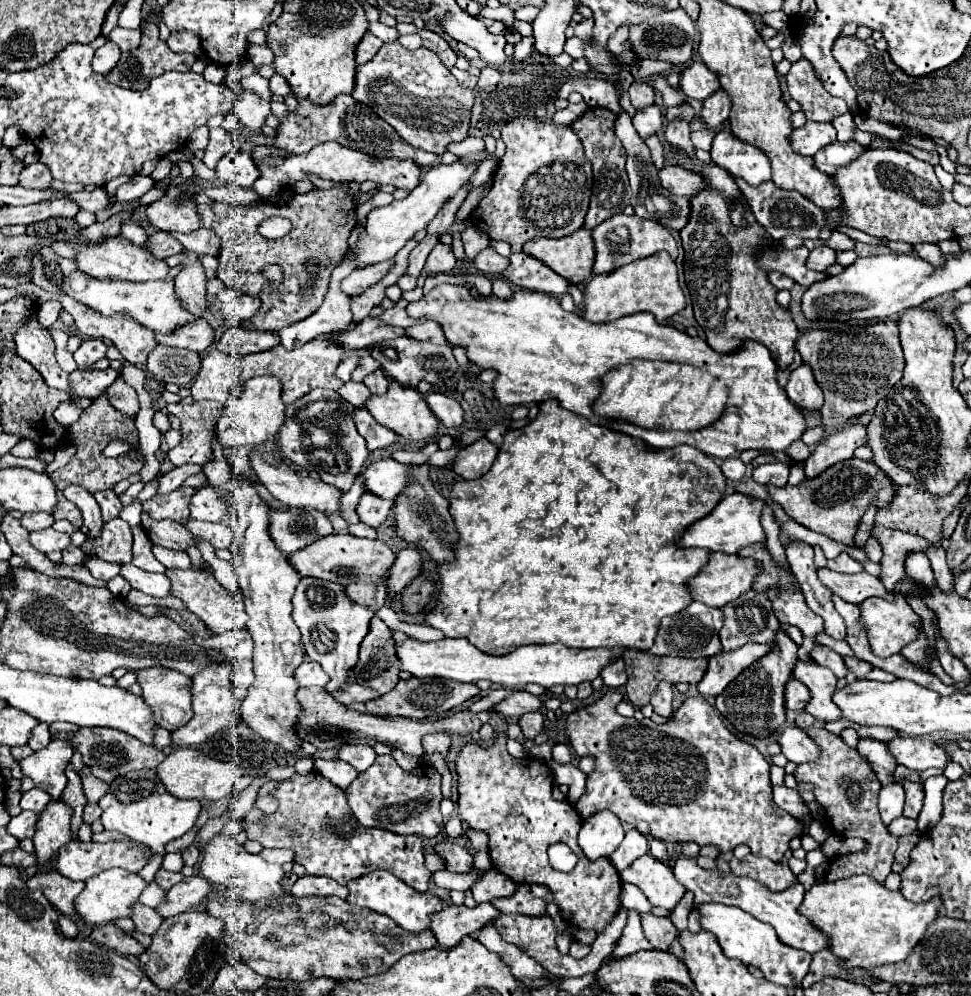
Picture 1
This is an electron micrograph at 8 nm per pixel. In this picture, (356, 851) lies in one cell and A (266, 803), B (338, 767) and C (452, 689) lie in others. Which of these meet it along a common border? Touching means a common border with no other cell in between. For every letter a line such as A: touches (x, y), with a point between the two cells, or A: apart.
A: touches (275, 802)
B: touches (329, 779)
C: apart

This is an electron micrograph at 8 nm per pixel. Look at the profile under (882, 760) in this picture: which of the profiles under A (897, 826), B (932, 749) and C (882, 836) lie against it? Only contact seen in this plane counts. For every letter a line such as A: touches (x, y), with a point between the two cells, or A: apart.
A: apart
B: touches (890, 754)
C: touches (869, 765)

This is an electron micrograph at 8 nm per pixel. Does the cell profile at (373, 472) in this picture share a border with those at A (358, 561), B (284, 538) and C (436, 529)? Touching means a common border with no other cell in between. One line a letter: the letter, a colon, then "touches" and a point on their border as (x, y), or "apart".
A: apart
B: apart
C: touches (405, 485)

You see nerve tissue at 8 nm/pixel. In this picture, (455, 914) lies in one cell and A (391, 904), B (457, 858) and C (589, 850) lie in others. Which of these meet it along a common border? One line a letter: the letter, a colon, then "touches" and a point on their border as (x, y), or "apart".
A: touches (434, 913)
B: apart
C: apart

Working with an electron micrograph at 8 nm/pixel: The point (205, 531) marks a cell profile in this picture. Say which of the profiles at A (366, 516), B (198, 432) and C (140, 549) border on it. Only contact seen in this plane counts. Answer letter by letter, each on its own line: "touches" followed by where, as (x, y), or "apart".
A: apart
B: apart
C: apart

